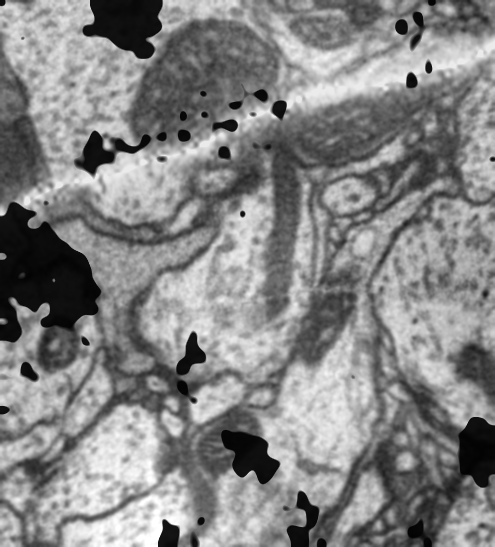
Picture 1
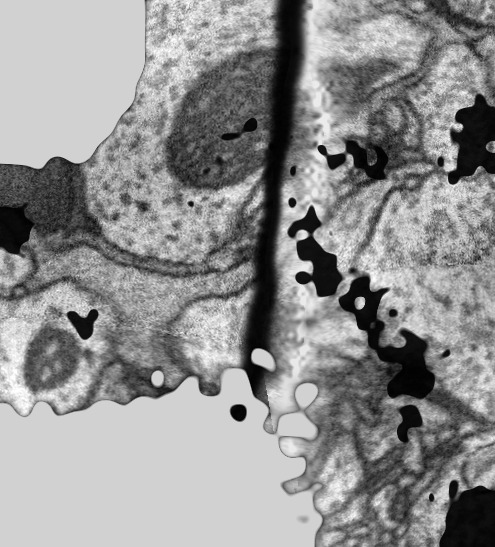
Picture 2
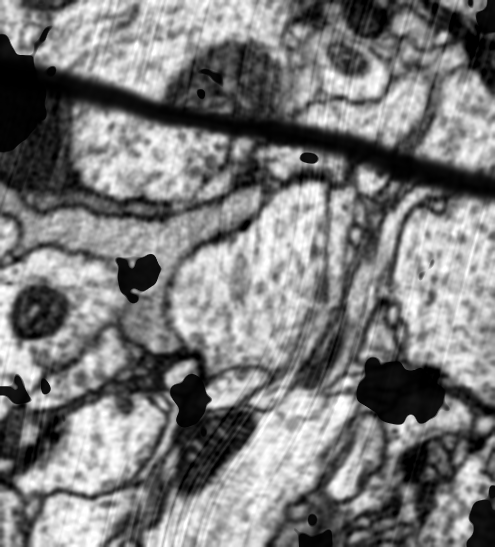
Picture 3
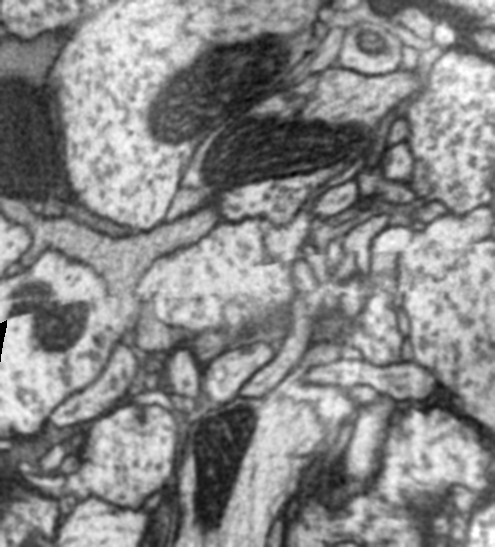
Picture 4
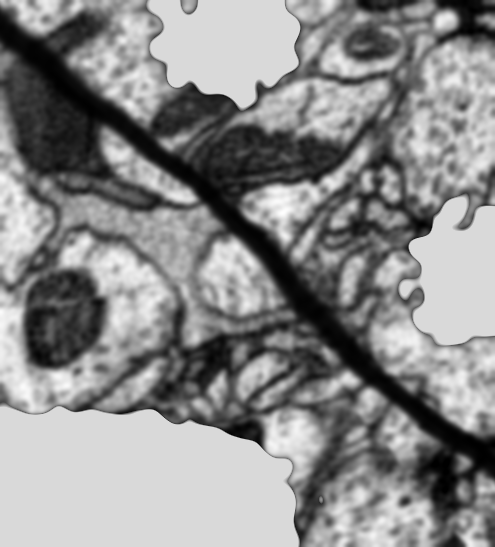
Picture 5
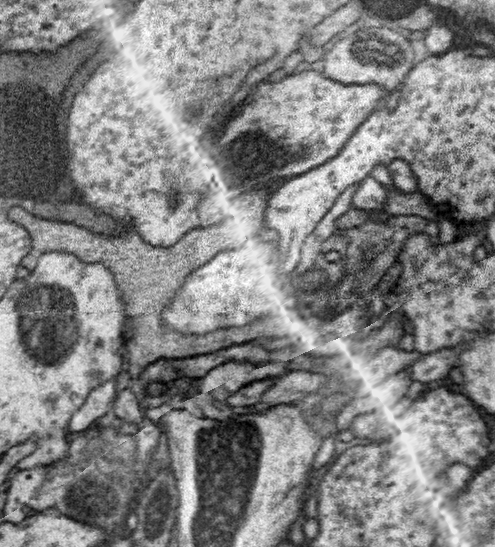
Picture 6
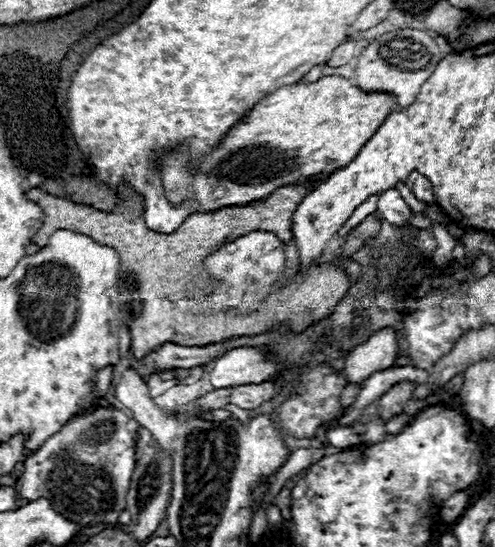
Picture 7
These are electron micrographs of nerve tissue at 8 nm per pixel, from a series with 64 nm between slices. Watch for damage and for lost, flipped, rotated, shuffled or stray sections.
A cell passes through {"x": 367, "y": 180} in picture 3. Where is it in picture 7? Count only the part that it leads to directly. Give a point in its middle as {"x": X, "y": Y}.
{"x": 392, "y": 205}

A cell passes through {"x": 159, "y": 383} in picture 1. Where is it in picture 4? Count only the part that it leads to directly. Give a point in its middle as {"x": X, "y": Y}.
{"x": 183, "y": 374}

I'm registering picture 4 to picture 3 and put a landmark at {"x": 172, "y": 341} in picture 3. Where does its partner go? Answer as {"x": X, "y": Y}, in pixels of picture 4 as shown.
{"x": 159, "y": 335}

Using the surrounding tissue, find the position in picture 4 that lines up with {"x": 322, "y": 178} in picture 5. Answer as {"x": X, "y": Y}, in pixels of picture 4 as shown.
{"x": 323, "y": 166}

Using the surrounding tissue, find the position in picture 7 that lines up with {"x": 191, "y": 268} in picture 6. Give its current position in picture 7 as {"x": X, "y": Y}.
{"x": 194, "y": 255}

